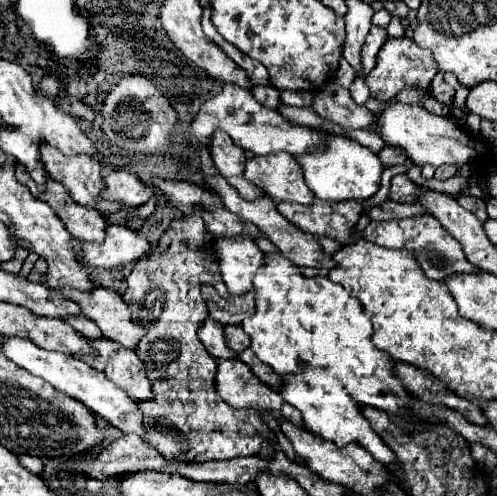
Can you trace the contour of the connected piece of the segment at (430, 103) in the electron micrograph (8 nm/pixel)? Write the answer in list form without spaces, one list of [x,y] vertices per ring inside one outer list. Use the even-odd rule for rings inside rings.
[[[427,99],[423,102],[423,109],[435,114],[437,116],[448,117],[450,115],[450,108],[442,103],[438,102],[435,99]]]

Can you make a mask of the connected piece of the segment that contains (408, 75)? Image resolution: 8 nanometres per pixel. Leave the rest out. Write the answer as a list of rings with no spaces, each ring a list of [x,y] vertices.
[[[389,36],[377,54],[377,66],[365,76],[365,82],[371,90],[371,98],[391,100],[399,92],[399,88],[403,88],[405,84],[429,84],[437,72],[439,70],[437,70],[435,58],[431,56],[429,50],[419,48],[413,38],[407,38],[407,36],[391,38]]]

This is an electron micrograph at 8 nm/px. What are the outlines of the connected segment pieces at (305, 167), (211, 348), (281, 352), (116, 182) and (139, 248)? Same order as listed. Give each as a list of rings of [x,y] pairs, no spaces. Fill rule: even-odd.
[[[327,136],[327,146],[323,150],[297,154],[293,158],[299,162],[299,166],[305,174],[307,186],[321,200],[329,200],[329,202],[365,200],[365,198],[371,198],[379,190],[383,166],[379,164],[377,154],[351,138]]]
[[[207,316],[199,328],[197,328],[197,336],[203,342],[203,346],[207,348],[207,352],[211,356],[235,356],[235,352],[229,352],[227,342],[223,340],[223,326],[215,320],[211,320],[211,316]]]
[[[265,254],[263,256],[263,264],[259,266],[257,274],[253,276],[253,290],[255,290],[255,314],[247,320],[241,322],[241,328],[245,330],[245,334],[249,334],[251,338],[251,350],[255,352],[255,356],[269,364],[279,376],[291,376],[299,370],[299,362],[311,362],[317,360],[323,368],[327,368],[329,372],[337,374],[339,380],[345,382],[345,388],[349,392],[349,396],[359,402],[359,410],[361,406],[375,406],[379,410],[385,410],[387,414],[397,414],[393,416],[393,422],[403,426],[405,422],[401,420],[401,416],[409,416],[407,408],[403,400],[407,400],[407,390],[399,384],[399,380],[393,376],[391,368],[391,356],[377,350],[371,344],[371,322],[367,320],[359,300],[353,296],[353,290],[345,284],[335,284],[331,282],[327,276],[313,276],[307,278],[301,274],[301,268],[297,264],[293,264],[291,260],[283,258],[281,254]]]
[[[127,170],[109,172],[105,176],[105,188],[101,190],[103,200],[121,202],[127,208],[137,208],[145,204],[151,196],[153,196],[153,190]]]
[[[109,224],[103,242],[81,242],[81,258],[87,266],[115,268],[143,258],[149,250],[149,242],[131,228]]]

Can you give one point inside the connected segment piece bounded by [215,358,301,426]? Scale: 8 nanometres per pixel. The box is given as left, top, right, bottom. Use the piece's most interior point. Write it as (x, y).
(235, 383)

